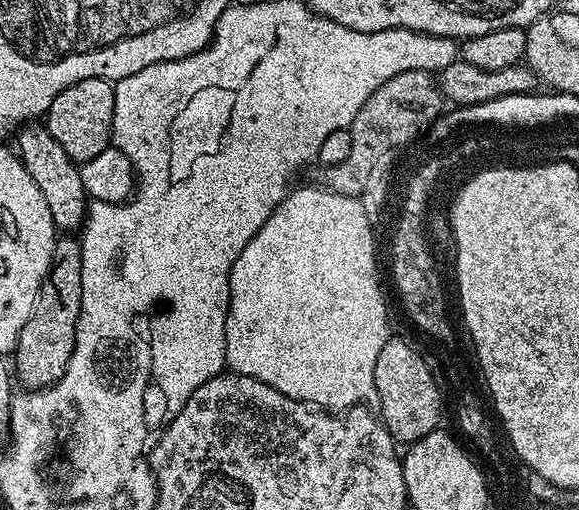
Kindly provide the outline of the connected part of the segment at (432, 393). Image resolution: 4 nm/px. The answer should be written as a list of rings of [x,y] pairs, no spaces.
[[[388,338],[385,349],[377,356],[377,369],[373,369],[375,392],[379,398],[378,414],[385,430],[399,445],[410,445],[429,433],[440,430],[443,419],[443,391],[435,380],[429,364],[411,343],[403,339]]]

